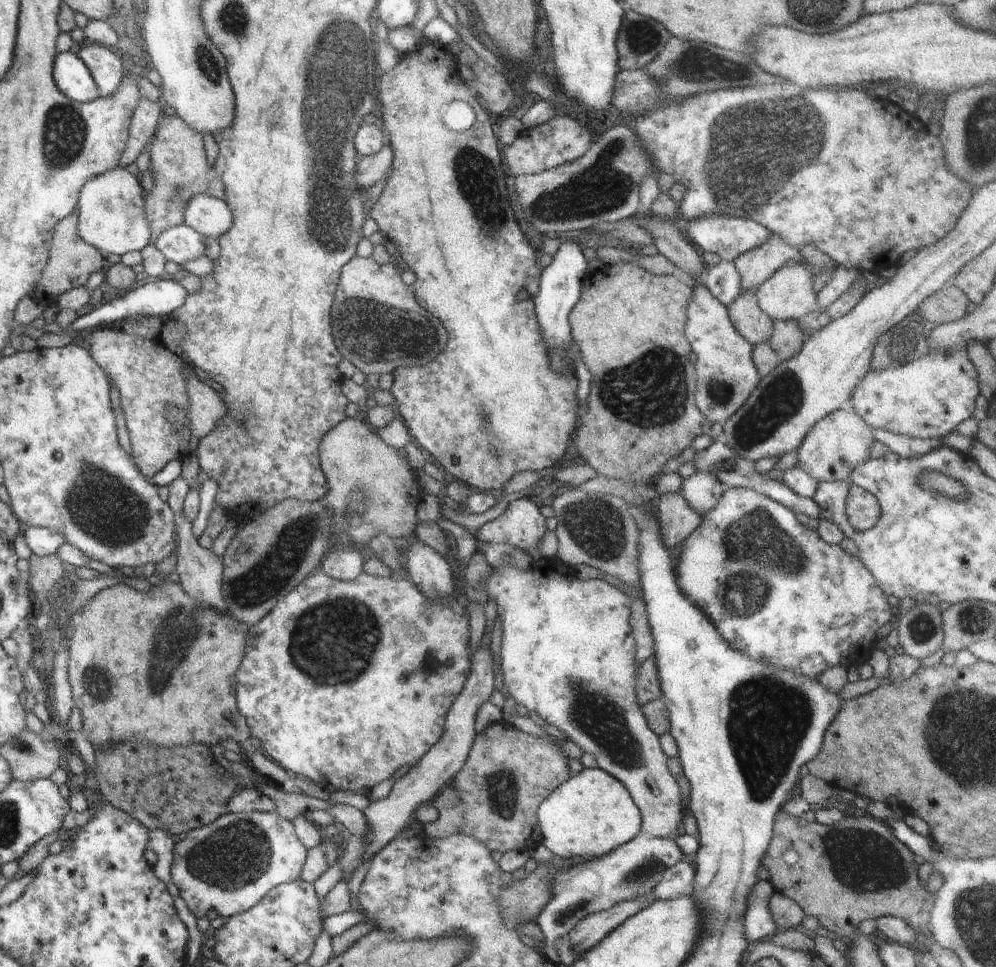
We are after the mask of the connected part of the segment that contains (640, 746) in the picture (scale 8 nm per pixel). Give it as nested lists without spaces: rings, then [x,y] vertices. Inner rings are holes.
[[[558,557],[541,560],[533,560],[527,568],[520,568],[512,562],[505,562],[500,568],[492,567],[491,574],[486,580],[486,592],[488,600],[496,604],[497,617],[500,618],[500,626],[503,630],[503,642],[501,646],[500,664],[502,666],[503,681],[508,688],[508,692],[514,697],[517,704],[527,708],[529,712],[536,712],[538,716],[546,720],[547,723],[554,724],[558,730],[562,730],[569,740],[578,744],[583,752],[588,752],[596,758],[598,768],[617,778],[631,794],[632,800],[641,812],[640,832],[659,839],[672,839],[681,832],[684,815],[680,806],[681,794],[683,790],[678,786],[676,779],[672,776],[667,765],[667,756],[662,750],[659,736],[650,728],[641,706],[637,700],[637,660],[635,659],[635,638],[631,631],[629,616],[631,615],[631,598],[606,583],[602,579],[588,578],[582,580],[576,574],[574,568],[566,565],[560,566],[562,562]]]

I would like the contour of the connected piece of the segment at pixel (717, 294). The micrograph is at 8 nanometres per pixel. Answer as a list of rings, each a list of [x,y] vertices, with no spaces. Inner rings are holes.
[[[720,261],[702,276],[712,296],[725,307],[730,306],[742,291],[738,271],[733,262]]]

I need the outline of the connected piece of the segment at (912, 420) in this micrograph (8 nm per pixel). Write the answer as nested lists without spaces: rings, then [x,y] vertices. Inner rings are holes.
[[[957,349],[950,353],[930,351],[919,359],[906,362],[898,368],[884,371],[870,370],[856,385],[848,407],[854,409],[874,429],[884,429],[897,435],[921,439],[943,439],[953,432],[963,420],[972,417],[979,391],[978,372],[967,355],[967,350]]]

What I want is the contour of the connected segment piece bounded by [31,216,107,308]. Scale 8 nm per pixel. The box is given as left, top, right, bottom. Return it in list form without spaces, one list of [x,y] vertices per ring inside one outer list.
[[[67,216],[60,219],[54,225],[51,247],[49,248],[49,259],[47,266],[38,282],[32,291],[31,295],[42,306],[50,306],[57,302],[58,296],[66,290],[84,286],[89,276],[98,269],[105,269],[107,266],[105,255],[97,248],[86,244],[77,229],[77,217]]]

